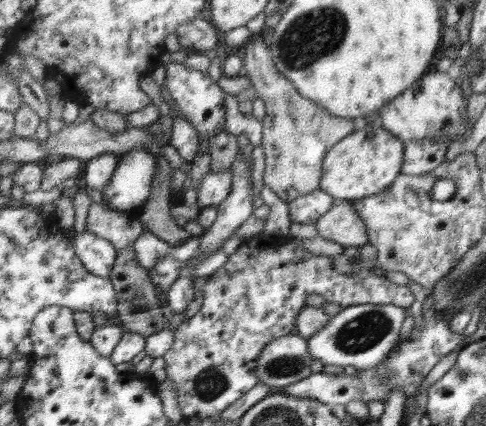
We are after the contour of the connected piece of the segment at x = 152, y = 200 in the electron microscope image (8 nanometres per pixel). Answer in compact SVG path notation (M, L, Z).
M158 155L150 196L138 217L146 231L177 247L190 240L191 234L178 227L177 221L170 214L172 172L172 166L166 157Z

